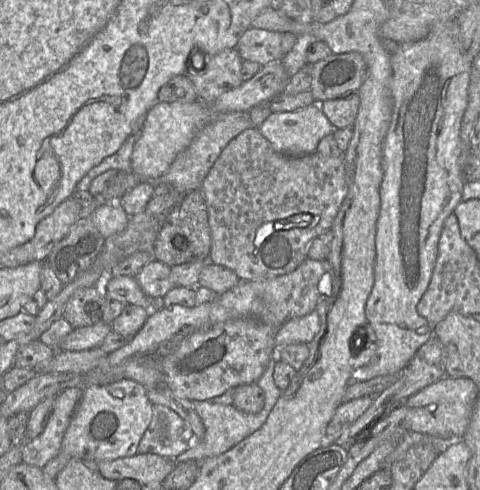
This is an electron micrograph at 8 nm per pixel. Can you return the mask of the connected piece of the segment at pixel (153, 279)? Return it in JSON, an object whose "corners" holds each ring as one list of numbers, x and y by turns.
{"corners":[[152,259,135,277,143,292,150,298,163,299,176,285,170,278,171,267]]}

